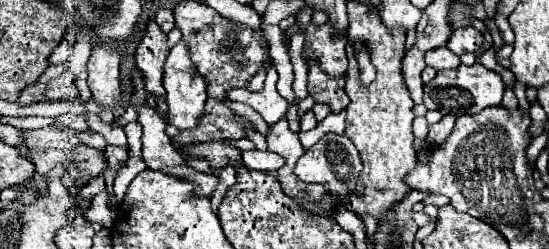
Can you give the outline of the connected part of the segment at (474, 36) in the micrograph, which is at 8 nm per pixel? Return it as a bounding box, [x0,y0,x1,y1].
[447,26,483,56]

